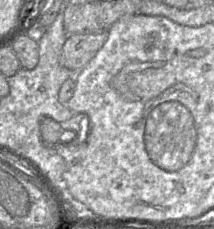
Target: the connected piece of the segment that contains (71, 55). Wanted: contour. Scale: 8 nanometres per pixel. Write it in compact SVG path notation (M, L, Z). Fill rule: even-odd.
M108 31L91 34L69 34L62 48L60 64L72 72L80 71L103 46Z

